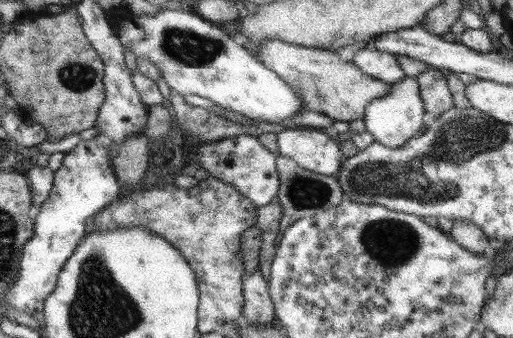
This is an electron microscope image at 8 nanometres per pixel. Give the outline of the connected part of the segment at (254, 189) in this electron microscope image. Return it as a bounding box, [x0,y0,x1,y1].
[196,134,279,208]

